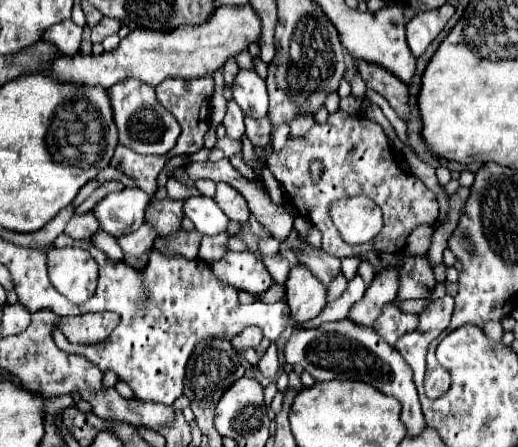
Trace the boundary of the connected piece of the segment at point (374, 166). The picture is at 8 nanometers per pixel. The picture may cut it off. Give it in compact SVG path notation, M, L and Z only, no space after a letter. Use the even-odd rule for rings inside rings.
M337 110L329 114L325 124L315 124L303 140L287 140L281 154L271 154L267 166L273 176L285 188L295 210L307 218L313 226L317 226L323 234L323 250L337 258L355 256L365 250L375 252L403 252L407 236L421 224L433 224L439 214L439 206L435 194L413 174L403 172L393 160L393 152L389 148L387 136L377 122L367 120L365 116L347 116ZM313 162L323 164L321 176L315 180L309 172ZM367 196L383 210L383 230L367 244L347 244L339 230L335 228L329 206L343 198Z

